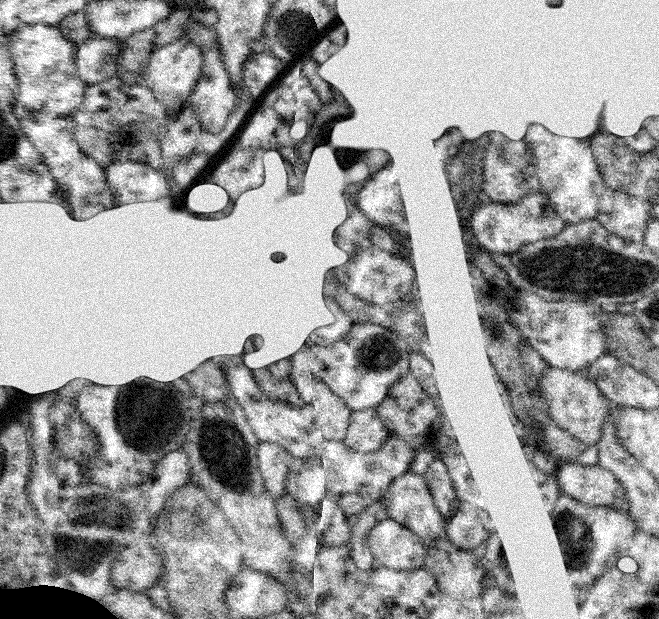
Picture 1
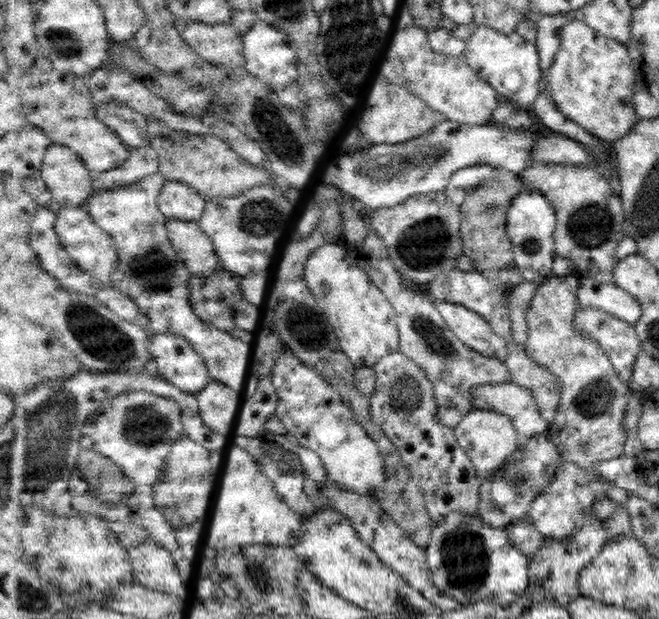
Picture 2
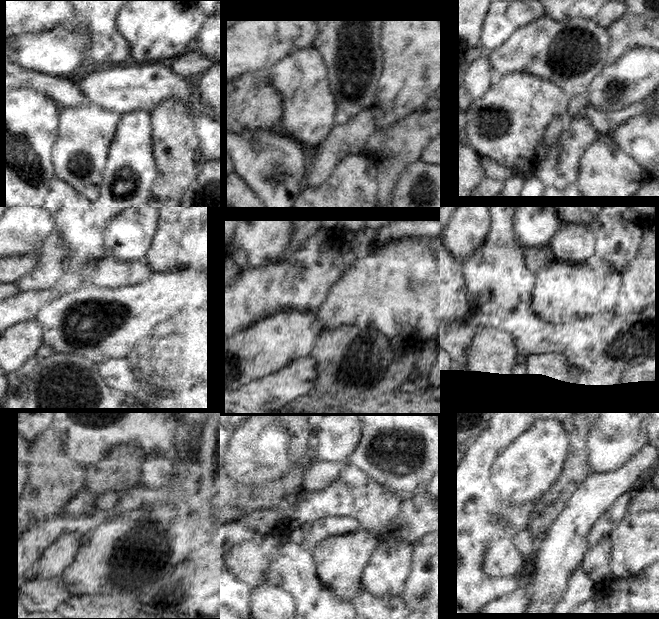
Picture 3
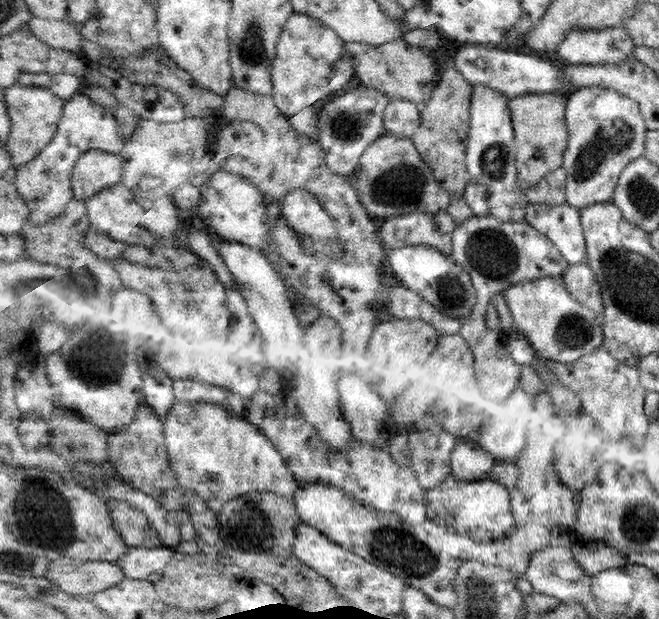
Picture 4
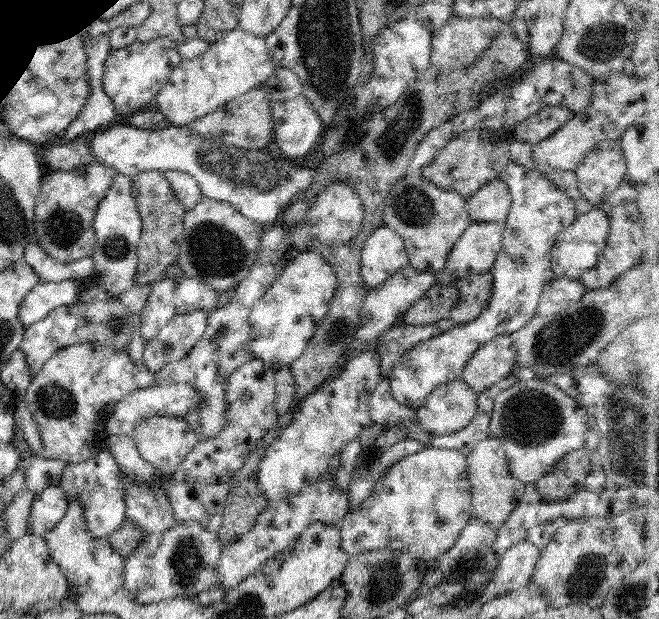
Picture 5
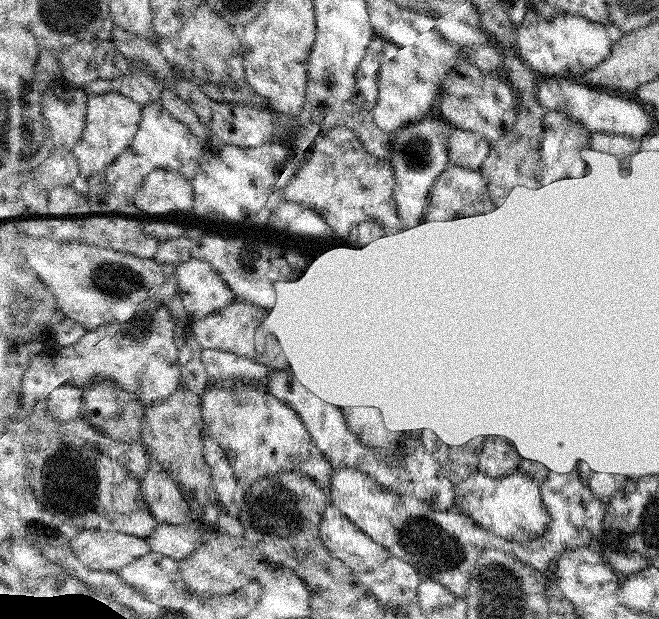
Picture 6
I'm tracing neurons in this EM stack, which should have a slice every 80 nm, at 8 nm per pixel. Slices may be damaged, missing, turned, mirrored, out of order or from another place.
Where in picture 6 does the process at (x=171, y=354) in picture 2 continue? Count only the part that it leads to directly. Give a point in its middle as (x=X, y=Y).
(x=204, y=292)

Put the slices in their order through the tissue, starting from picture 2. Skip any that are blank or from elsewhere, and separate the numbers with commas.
2, 5, 1, 3, 4, 6

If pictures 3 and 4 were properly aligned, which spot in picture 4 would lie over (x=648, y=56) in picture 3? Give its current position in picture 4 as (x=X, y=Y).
(x=418, y=253)

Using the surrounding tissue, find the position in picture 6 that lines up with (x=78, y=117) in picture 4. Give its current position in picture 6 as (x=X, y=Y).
(x=154, y=130)

